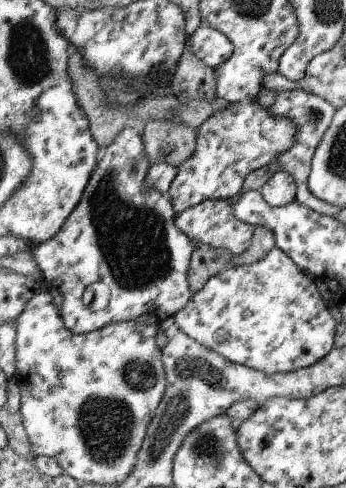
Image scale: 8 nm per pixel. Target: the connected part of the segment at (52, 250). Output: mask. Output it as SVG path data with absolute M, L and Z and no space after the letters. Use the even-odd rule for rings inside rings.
M128 127L123 130L119 137L107 148L105 156L102 158L94 178L91 180L90 186L87 188L86 196L79 204L78 209L70 217L70 221L66 223L62 233L57 234L55 239L50 242L35 248L37 263L43 272L43 289L50 291L54 295L54 302L63 316L63 321L69 330L73 331L75 335L85 335L94 333L101 328L111 325L113 322L122 321L140 321L141 323L149 323L162 326L170 317L175 317L185 306L191 301L195 292L190 286L190 263L194 249L193 240L189 239L178 226L178 215L176 214L174 203L171 196L159 191L156 187L148 185L148 178L150 171L155 166L147 151L146 138L144 129L139 130L137 127ZM101 284L101 302L93 302L93 304L85 304L85 294L89 290L89 286Z

